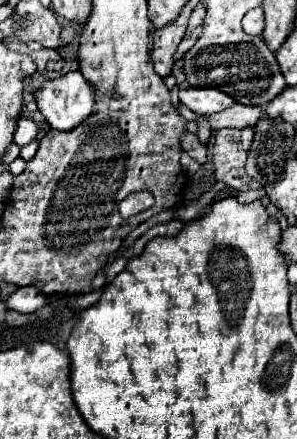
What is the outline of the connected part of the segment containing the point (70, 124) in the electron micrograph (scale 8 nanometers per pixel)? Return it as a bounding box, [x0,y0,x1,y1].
[36,72,96,130]

